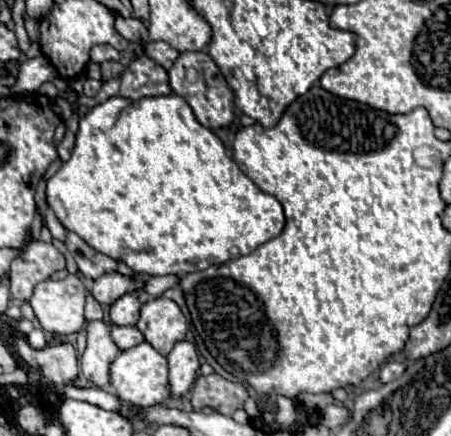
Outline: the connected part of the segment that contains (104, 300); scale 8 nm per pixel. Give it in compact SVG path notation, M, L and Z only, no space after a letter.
M118 271L114 273L104 273L94 281L94 287L90 289L92 295L102 303L102 305L112 305L114 301L118 301L118 297L126 295L126 293L134 293L144 289L146 281L140 279L136 273L132 277L120 275Z

